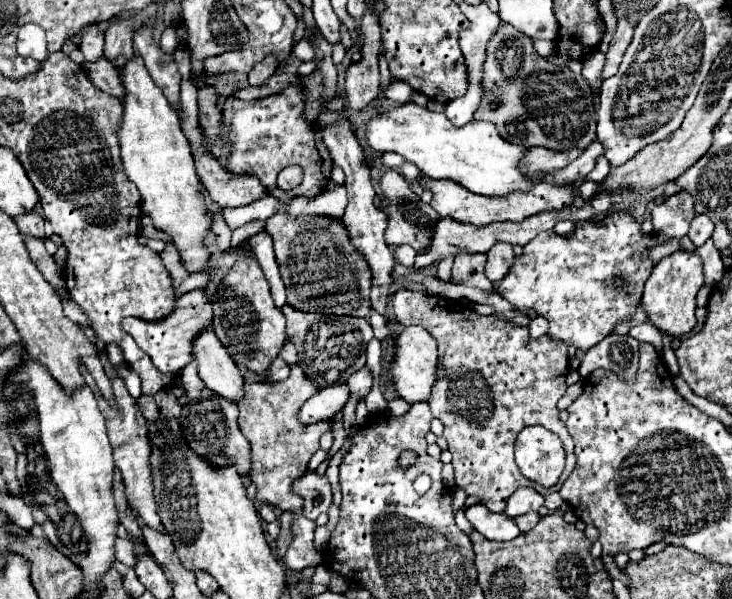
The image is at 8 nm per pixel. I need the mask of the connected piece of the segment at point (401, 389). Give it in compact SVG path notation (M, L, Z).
M406 326L396 338L394 338L394 360L390 366L390 372L394 376L394 386L398 394L406 402L418 402L428 400L430 388L434 384L434 368L438 362L438 350L434 338L422 330L422 326Z

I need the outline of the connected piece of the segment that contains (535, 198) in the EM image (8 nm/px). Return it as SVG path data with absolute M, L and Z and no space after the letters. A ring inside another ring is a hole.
M426 176L420 178L422 186L432 190L434 198L430 202L430 206L440 214L440 216L450 216L458 222L468 222L474 226L486 226L490 222L520 222L528 216L546 212L546 210L564 210L566 206L570 206L574 202L574 184L550 184L550 182L536 182L532 190L528 192L510 192L506 196L500 198L486 198L480 194L470 194L468 190L462 190L462 186L458 186L456 182L434 182Z

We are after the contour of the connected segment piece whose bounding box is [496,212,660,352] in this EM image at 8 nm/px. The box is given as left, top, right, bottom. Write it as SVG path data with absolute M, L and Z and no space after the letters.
M624 212L610 214L602 220L602 224L578 222L572 238L564 238L554 230L546 230L522 248L524 252L514 258L514 264L510 266L508 274L498 282L496 290L504 300L514 306L516 312L536 312L544 316L550 322L550 338L562 340L568 346L576 346L586 352L590 350L590 346L606 338L616 322L634 314L642 298L644 282L652 272L648 252L658 242L658 236L644 236L640 224Z

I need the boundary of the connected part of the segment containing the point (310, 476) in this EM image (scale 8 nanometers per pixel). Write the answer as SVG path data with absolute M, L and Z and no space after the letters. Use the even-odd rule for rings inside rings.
M308 472L304 476L300 476L294 484L292 490L304 498L304 514L310 520L316 520L318 514L328 512L330 504L332 504L332 490L330 490L330 482L326 476L318 476L316 472ZM322 496L322 502L318 504L318 508L314 508L314 498Z

